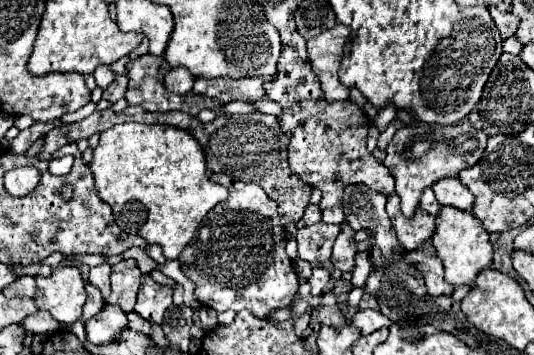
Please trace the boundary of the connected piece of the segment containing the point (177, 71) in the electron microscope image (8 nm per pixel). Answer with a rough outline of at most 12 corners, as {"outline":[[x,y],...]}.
{"outline":[[173,68],[165,76],[165,90],[187,94],[195,78],[185,68]]}

